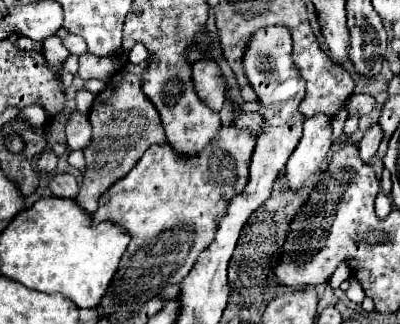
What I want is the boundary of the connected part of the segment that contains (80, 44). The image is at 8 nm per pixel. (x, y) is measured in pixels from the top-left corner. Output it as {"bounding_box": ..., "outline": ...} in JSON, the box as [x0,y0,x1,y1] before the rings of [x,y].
{"bounding_box":[63,36,87,56],"outline":[[[67,36],[67,38],[63,38],[63,44],[67,46],[67,50],[71,52],[71,54],[75,54],[75,56],[79,56],[79,54],[85,54],[87,52],[87,44],[85,44],[85,40],[83,38],[79,38],[79,36]]]}

